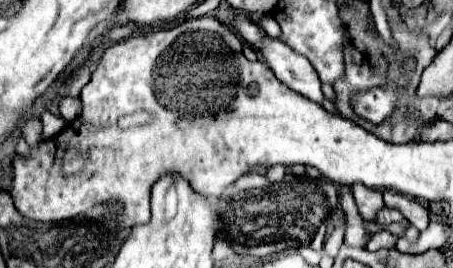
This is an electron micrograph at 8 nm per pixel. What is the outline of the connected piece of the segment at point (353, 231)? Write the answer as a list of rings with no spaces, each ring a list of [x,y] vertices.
[[[340,187],[340,205],[346,213],[346,235],[344,235],[344,243],[348,247],[356,247],[356,249],[364,249],[366,247],[366,239],[368,239],[368,231],[364,229],[364,219],[354,203],[352,193],[348,191],[348,187]]]

